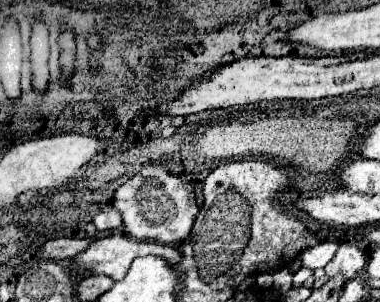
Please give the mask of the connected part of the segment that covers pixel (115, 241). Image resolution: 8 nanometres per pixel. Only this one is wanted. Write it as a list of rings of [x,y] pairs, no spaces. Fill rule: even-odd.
[[[110,235],[104,239],[96,239],[86,251],[78,253],[74,259],[88,273],[108,275],[118,281],[128,273],[130,263],[136,257],[144,255],[162,257],[170,267],[176,267],[180,263],[180,251],[176,251],[174,247],[154,241],[138,241],[126,235]]]

